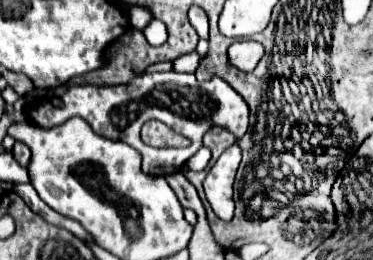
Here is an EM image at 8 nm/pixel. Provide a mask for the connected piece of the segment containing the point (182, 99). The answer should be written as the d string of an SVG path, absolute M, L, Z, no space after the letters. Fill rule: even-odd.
M144 72L124 86L70 86L62 96L50 96L36 100L28 106L28 120L40 128L52 128L66 122L72 116L80 116L90 122L92 130L104 138L130 144L142 154L142 170L152 176L168 176L182 168L200 148L204 134L218 126L230 130L234 136L244 136L248 130L248 104L240 94L232 90L222 78L212 76L200 82L194 74L184 72ZM156 118L170 126L174 132L192 140L188 148L172 148L172 154L154 154L154 148L140 142L140 128L146 120Z

